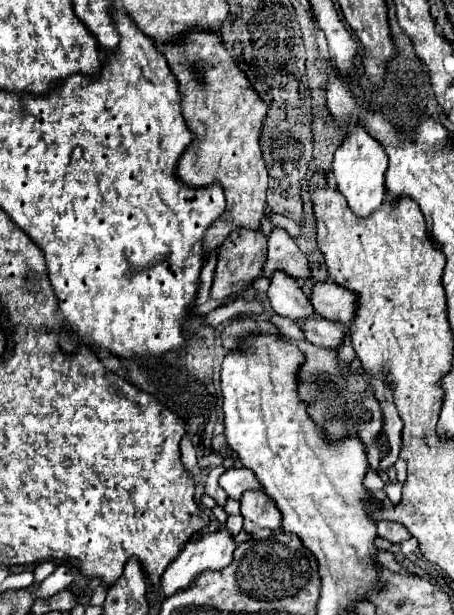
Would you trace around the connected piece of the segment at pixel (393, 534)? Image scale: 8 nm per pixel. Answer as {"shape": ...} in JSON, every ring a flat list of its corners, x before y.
{"shape":[[380,520,380,522,376,522,376,528,378,528,378,536,380,538,386,538,392,544,398,544,398,542,410,538,410,532,400,522]]}

